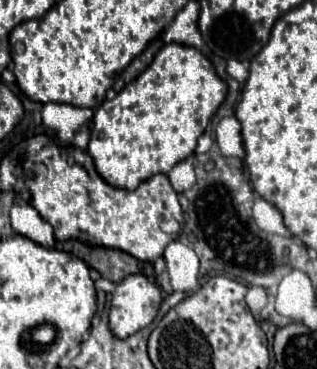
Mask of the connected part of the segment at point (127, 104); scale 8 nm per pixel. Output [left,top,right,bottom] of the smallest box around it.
[89,43,227,189]

